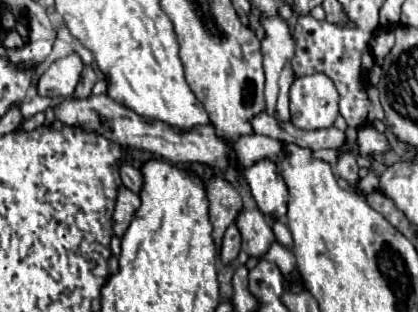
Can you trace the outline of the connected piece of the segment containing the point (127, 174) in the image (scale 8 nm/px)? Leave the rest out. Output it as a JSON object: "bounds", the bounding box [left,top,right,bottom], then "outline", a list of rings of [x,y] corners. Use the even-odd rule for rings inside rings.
{"bounds":[121,165,143,195],"outline":[[[121,165],[121,179],[123,179],[123,185],[127,189],[131,189],[135,195],[141,193],[141,189],[143,189],[143,177],[141,177],[139,169],[135,169],[133,165]]]}

